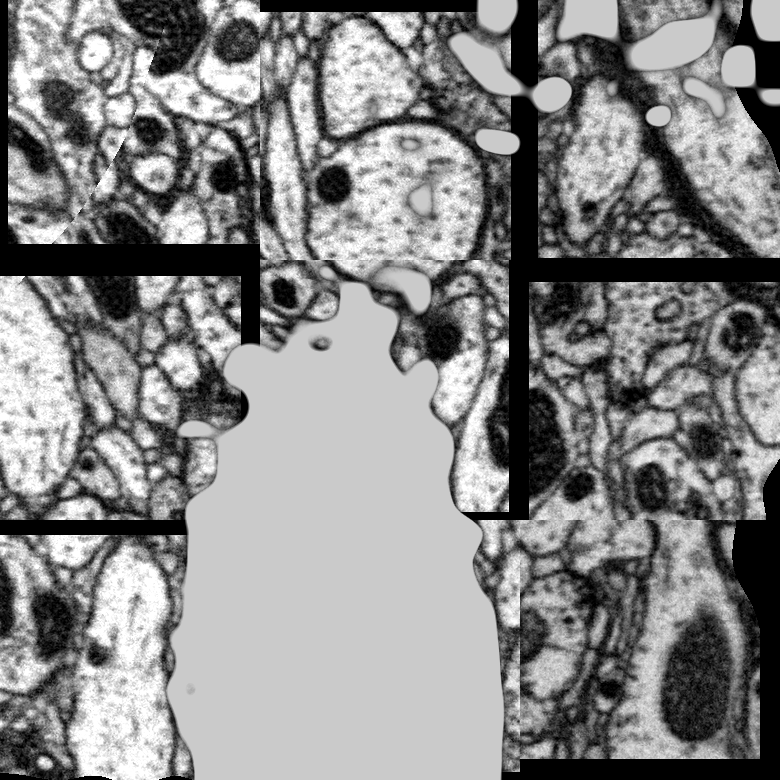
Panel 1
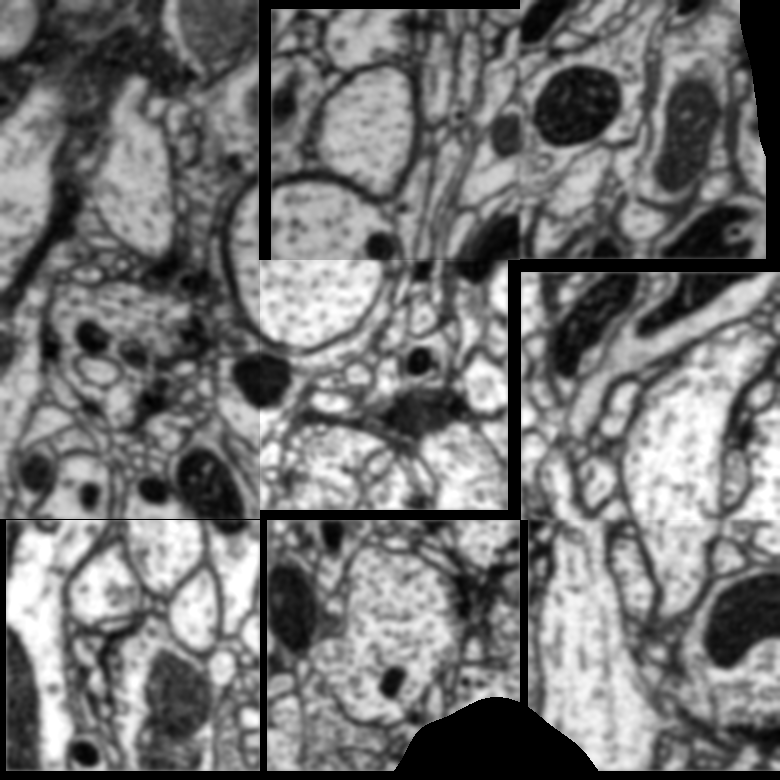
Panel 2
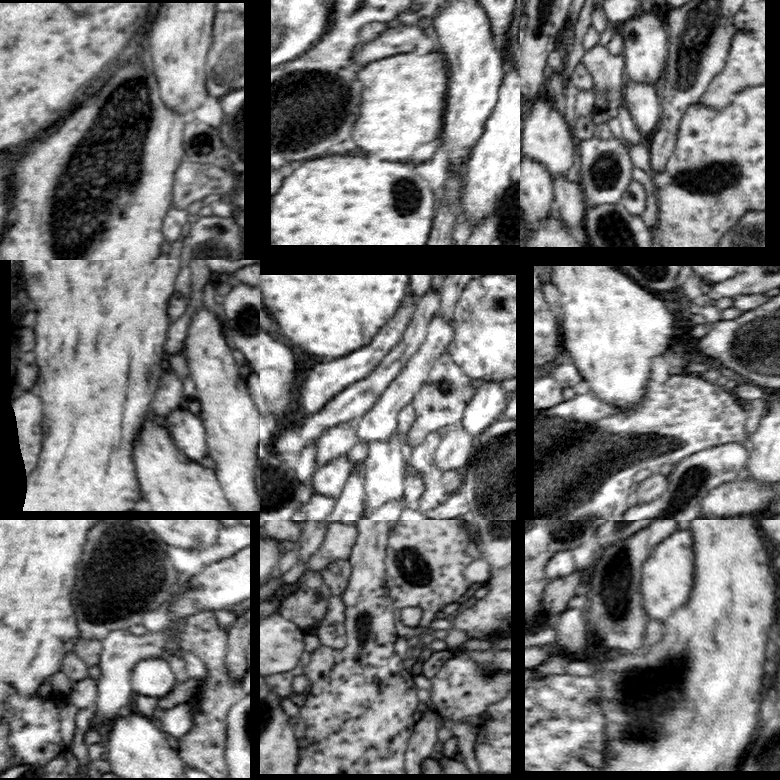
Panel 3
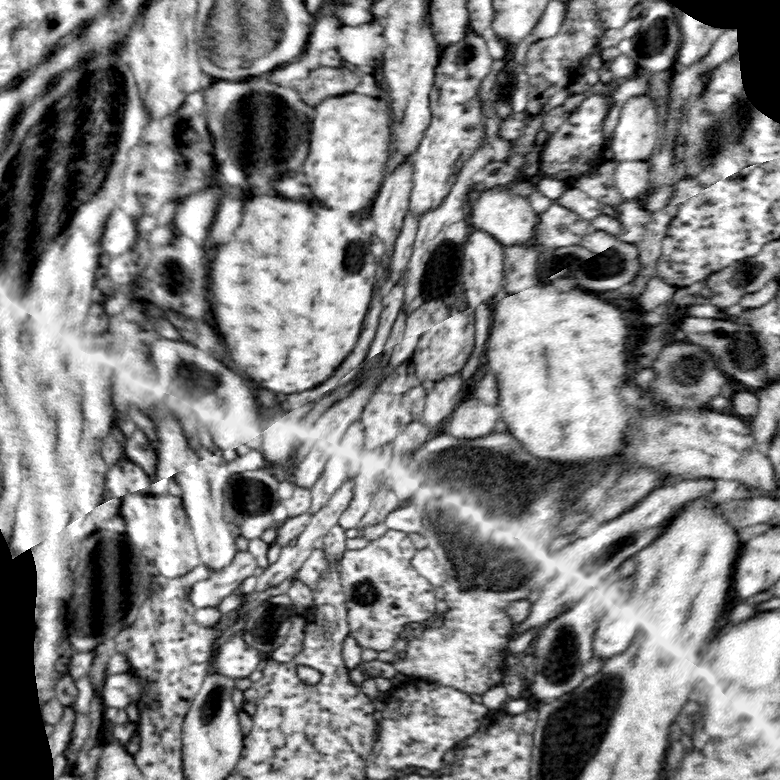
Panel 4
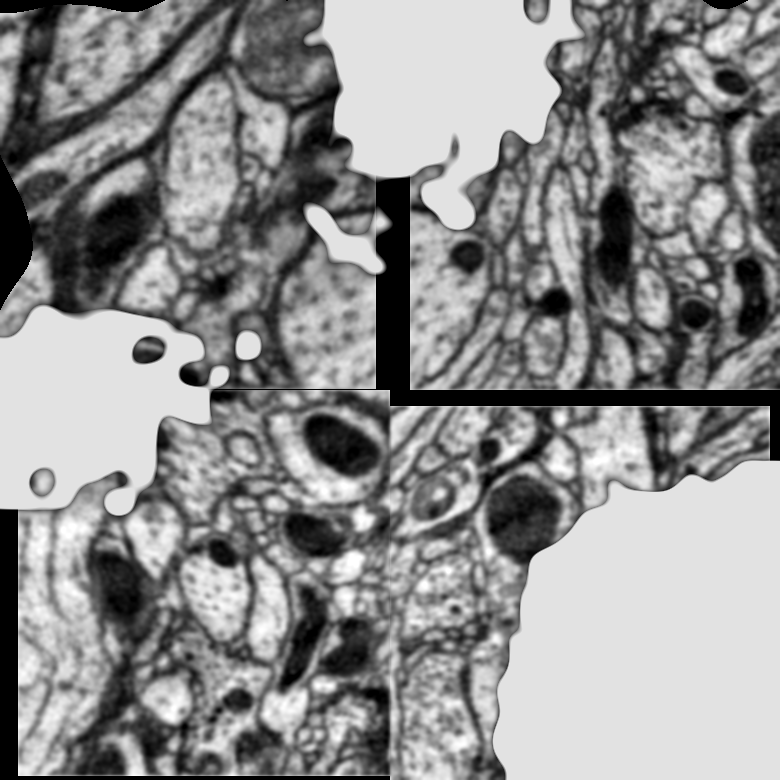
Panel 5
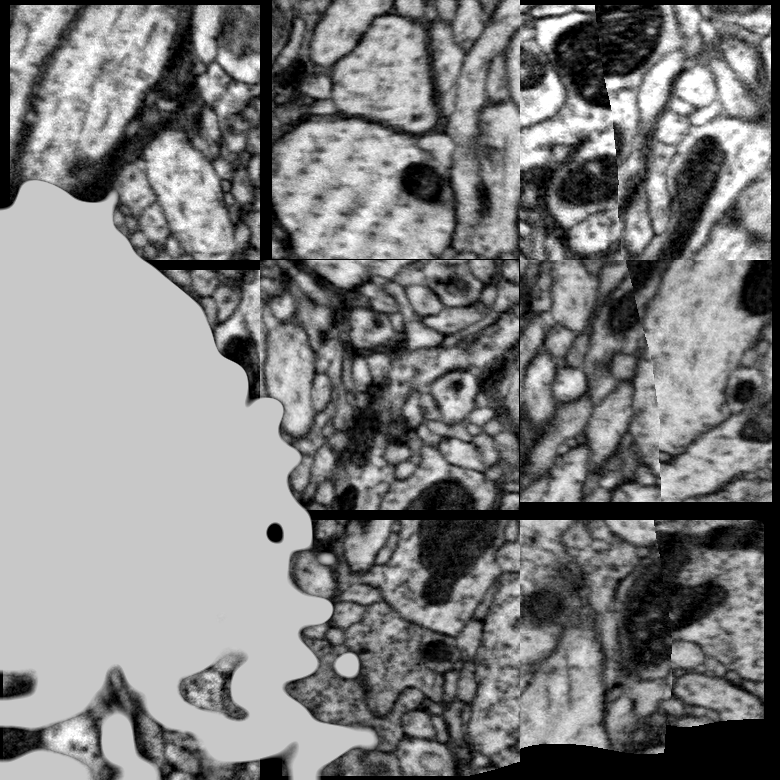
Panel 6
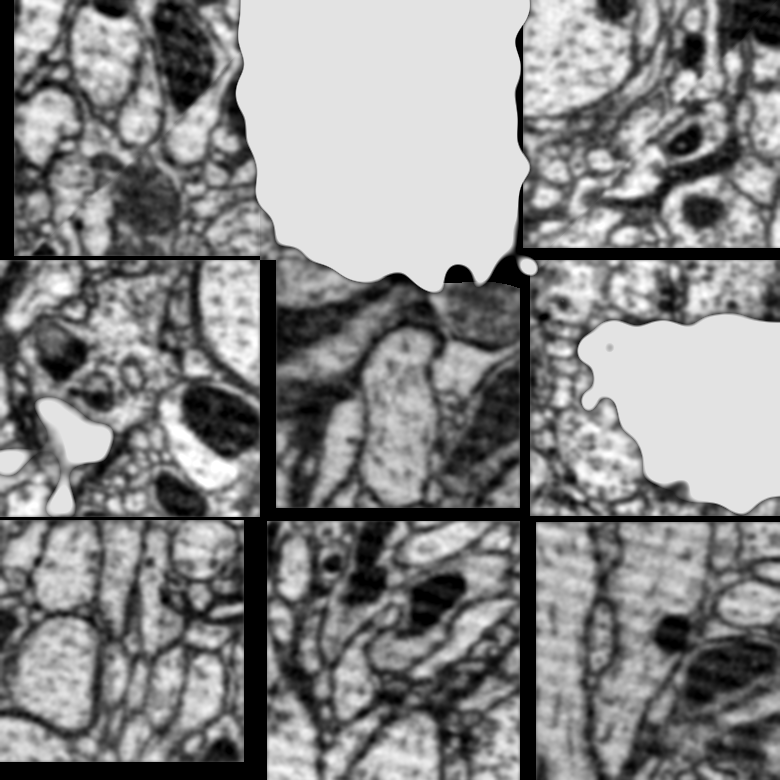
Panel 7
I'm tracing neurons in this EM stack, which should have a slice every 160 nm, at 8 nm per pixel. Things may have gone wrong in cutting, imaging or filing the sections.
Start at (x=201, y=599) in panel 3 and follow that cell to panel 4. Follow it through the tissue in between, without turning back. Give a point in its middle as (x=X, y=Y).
(x=209, y=592)

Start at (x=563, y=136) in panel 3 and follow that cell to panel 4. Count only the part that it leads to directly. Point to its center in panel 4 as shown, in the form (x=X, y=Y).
(x=506, y=215)

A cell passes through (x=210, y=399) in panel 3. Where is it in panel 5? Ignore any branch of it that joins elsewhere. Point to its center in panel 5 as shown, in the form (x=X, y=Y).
(x=268, y=627)

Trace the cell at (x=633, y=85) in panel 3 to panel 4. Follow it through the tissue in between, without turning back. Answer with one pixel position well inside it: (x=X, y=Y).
(x=634, y=176)

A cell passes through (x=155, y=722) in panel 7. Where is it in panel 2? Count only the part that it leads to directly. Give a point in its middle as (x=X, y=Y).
(x=515, y=49)

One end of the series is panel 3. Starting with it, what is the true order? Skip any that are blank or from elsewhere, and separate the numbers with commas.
3, 4, 5, 7, 2, 1, 6

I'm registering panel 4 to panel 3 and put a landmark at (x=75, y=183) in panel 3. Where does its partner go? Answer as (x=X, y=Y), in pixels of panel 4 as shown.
(x=40, y=157)

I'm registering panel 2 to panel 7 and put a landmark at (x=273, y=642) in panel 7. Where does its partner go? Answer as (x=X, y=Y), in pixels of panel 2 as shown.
(x=501, y=338)

